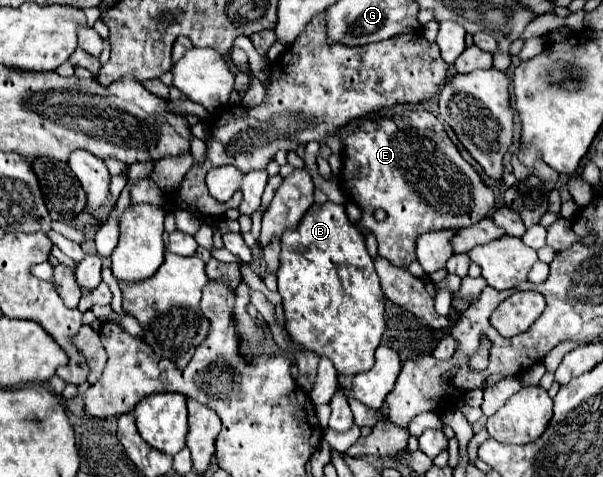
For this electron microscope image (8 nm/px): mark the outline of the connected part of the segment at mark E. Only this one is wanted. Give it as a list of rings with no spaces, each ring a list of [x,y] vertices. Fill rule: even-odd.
[[[414,110],[404,112],[402,120],[410,122],[410,126],[398,126],[396,118],[390,118],[364,122],[350,134],[340,182],[348,200],[356,202],[364,212],[360,226],[376,234],[378,254],[394,266],[408,268],[416,260],[416,238],[420,234],[480,222],[492,210],[494,194],[460,156],[434,114]],[[378,208],[386,212],[382,222],[374,218]]]

